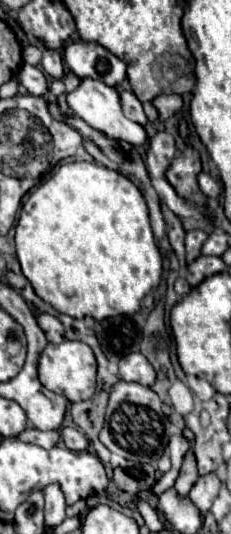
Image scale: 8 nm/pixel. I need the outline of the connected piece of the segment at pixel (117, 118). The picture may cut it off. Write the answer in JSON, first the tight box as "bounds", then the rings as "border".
{"bounds":[67,78,147,146],"border":[[[81,78],[79,86],[67,94],[67,106],[73,110],[75,116],[83,118],[91,128],[103,132],[107,138],[115,138],[115,140],[125,140],[133,146],[141,146],[147,142],[147,132],[141,124],[127,120],[121,104],[119,104],[119,94],[115,88],[103,84],[101,80],[93,80],[93,78]]]}

